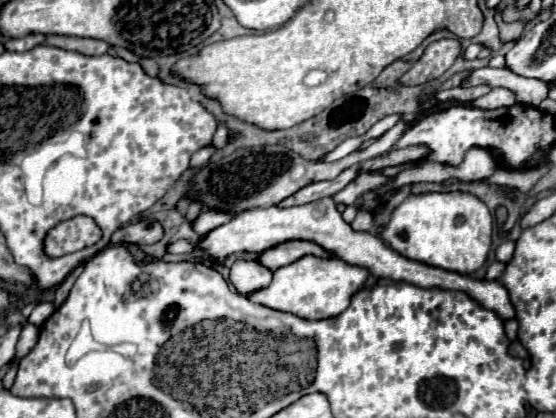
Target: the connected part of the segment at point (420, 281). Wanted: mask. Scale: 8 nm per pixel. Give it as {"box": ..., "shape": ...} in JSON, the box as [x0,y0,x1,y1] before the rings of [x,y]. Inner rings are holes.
{"box":[198,198,514,320],"shape":[[[322,198],[310,204],[302,206],[290,206],[290,208],[256,208],[256,210],[246,210],[238,216],[234,216],[230,222],[222,224],[220,228],[212,230],[208,236],[204,236],[198,246],[204,248],[210,256],[222,260],[230,254],[260,254],[266,248],[274,248],[274,244],[282,244],[282,240],[310,240],[328,250],[330,254],[338,256],[340,260],[362,266],[366,268],[372,276],[378,278],[388,278],[396,282],[408,282],[420,288],[444,288],[444,290],[462,290],[468,296],[472,296],[476,302],[480,302],[484,308],[496,312],[502,320],[514,318],[514,306],[510,302],[510,296],[506,288],[500,282],[490,282],[490,280],[472,280],[464,274],[434,268],[410,258],[404,258],[402,254],[390,250],[382,238],[378,238],[372,232],[356,232],[348,222],[344,222],[342,214],[336,210],[336,204],[332,198]]]}

